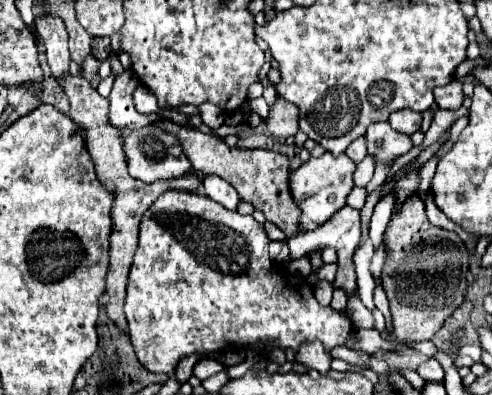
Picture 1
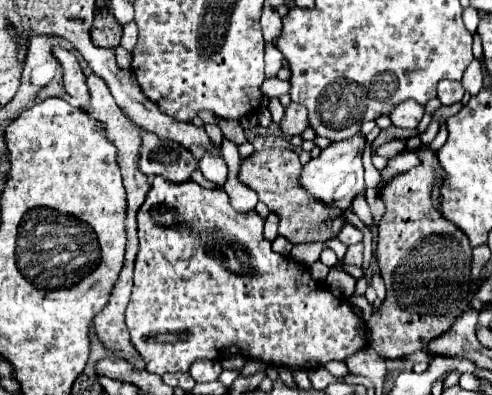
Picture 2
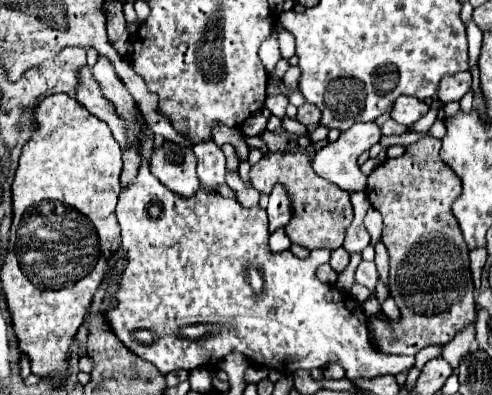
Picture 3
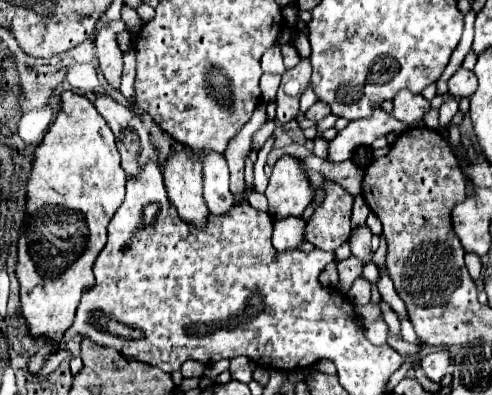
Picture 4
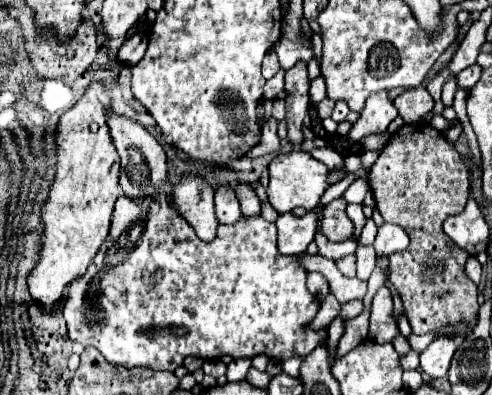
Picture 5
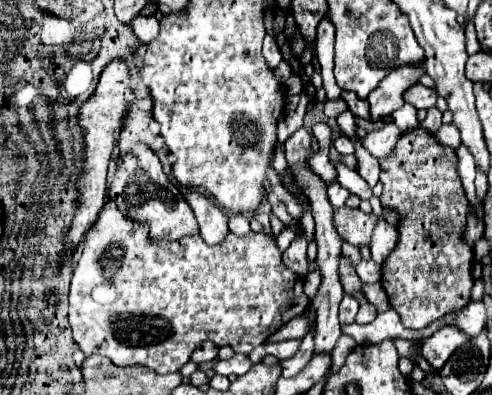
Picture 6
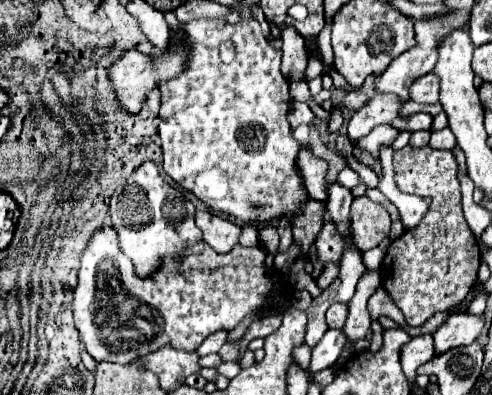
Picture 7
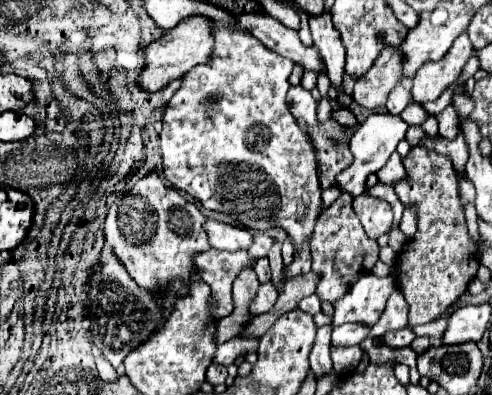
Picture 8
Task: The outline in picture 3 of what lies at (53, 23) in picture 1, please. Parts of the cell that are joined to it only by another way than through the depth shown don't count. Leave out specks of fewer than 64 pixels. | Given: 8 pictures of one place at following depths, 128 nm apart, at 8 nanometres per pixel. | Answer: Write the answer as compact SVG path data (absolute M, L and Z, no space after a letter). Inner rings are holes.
M88 66L78 70L78 88L76 88L76 100L96 118L104 120L114 138L124 146L124 126L120 124L120 118L112 112L112 106L108 104L108 100L104 100L104 96L100 96L100 86L96 84L96 80L92 80L92 72Z

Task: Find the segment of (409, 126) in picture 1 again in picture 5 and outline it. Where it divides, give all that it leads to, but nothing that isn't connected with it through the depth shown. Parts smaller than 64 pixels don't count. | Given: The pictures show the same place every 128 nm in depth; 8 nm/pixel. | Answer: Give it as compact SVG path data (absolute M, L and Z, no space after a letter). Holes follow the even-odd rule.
M420 86L420 88L414 88L414 90L404 90L394 100L394 106L396 106L398 114L402 116L402 120L406 124L414 124L414 122L420 122L426 112L432 110L434 100L428 94L428 90Z

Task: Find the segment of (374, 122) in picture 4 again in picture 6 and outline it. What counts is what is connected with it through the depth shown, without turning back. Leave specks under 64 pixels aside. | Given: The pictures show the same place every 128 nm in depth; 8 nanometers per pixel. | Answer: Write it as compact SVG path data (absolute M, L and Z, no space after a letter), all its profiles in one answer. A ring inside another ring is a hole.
M398 68L396 72L392 72L392 76L386 76L382 80L380 88L376 88L376 92L372 92L372 96L368 96L368 104L370 104L368 120L380 122L386 116L390 116L394 110L398 110L404 104L402 94L422 74L424 74L424 68Z

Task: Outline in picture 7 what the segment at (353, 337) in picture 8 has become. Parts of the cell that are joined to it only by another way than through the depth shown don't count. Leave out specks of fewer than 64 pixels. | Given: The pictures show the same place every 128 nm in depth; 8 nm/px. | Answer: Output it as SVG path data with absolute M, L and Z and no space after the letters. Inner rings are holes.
M328 330L320 344L316 344L312 348L312 358L310 358L310 364L308 364L308 372L310 376L314 378L320 370L326 370L326 368L332 368L334 362L338 360L340 352L344 348L344 334L342 330Z

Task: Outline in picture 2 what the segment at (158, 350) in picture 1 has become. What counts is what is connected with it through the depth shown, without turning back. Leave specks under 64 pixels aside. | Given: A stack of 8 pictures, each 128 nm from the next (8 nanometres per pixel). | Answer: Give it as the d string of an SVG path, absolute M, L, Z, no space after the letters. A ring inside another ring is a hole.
M160 176L154 178L152 182L152 192L148 192L148 200L142 204L140 212L138 212L138 238L140 238L140 250L136 256L136 268L134 268L134 290L132 290L132 298L130 304L126 308L126 326L130 330L130 338L132 344L136 348L136 352L140 354L140 358L146 362L146 370L152 374L166 374L166 372L188 372L188 368L192 366L192 362L196 362L198 358L206 358L206 360L216 360L222 356L232 356L232 354L240 354L252 360L260 360L266 364L274 364L280 366L280 362L284 366L300 366L300 369L310 369L312 366L324 366L326 362L346 360L350 354L354 354L356 350L366 346L366 326L360 320L360 316L350 308L350 304L346 300L340 300L336 296L332 296L328 292L328 288L320 282L316 282L308 268L284 258L276 252L272 252L270 240L264 238L262 232L264 220L254 212L238 212L232 208L228 194L222 188L214 188L214 190L206 190L202 186L198 186L196 182L188 180L182 184L172 184ZM162 334L170 336L176 334L180 338L176 338L174 342L168 340L158 340Z

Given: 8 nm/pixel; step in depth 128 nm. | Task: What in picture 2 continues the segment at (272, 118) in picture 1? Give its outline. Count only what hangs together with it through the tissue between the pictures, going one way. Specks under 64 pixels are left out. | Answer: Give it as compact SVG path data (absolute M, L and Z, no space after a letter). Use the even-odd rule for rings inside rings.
M290 102L284 110L284 118L282 122L278 124L280 130L288 136L296 136L296 134L302 134L308 126L308 112L302 104L296 104L296 102Z

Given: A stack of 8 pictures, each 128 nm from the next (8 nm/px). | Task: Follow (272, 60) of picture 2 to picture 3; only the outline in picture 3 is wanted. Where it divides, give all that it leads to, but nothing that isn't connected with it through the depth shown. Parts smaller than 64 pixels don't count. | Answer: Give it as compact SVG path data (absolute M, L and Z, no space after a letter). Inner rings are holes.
M282 28L278 34L278 40L280 40L280 56L290 60L294 56L294 36Z

